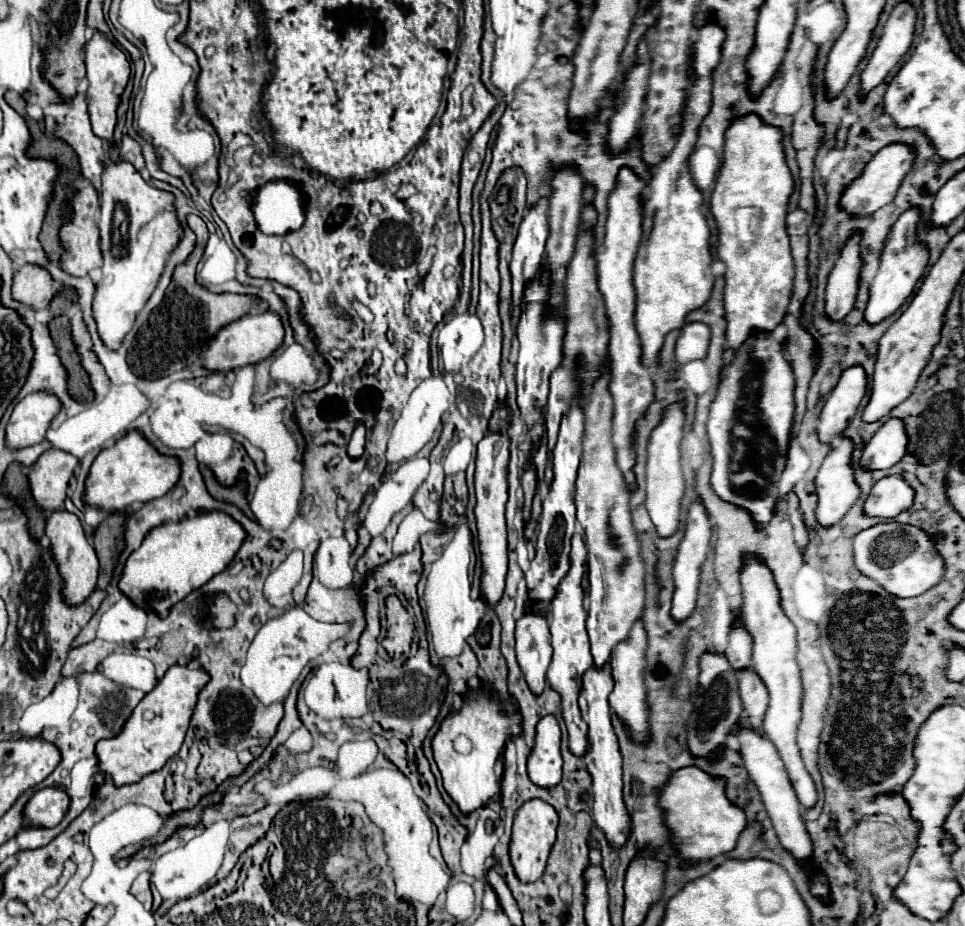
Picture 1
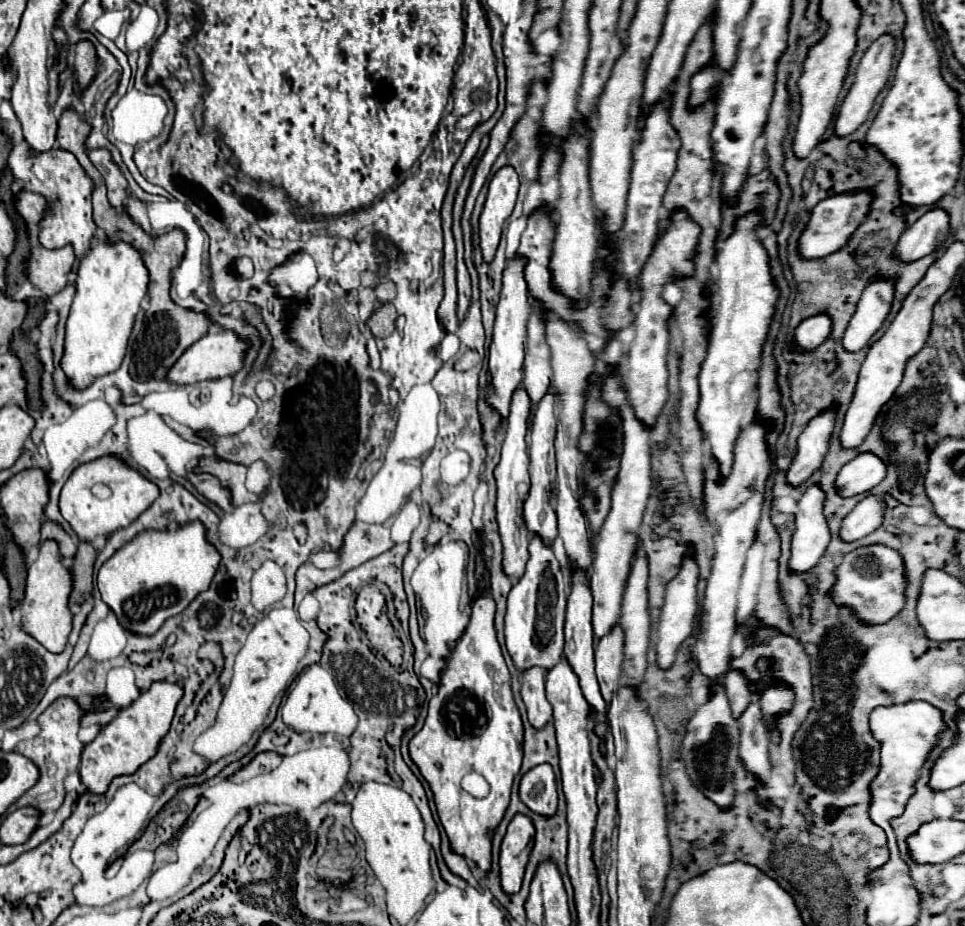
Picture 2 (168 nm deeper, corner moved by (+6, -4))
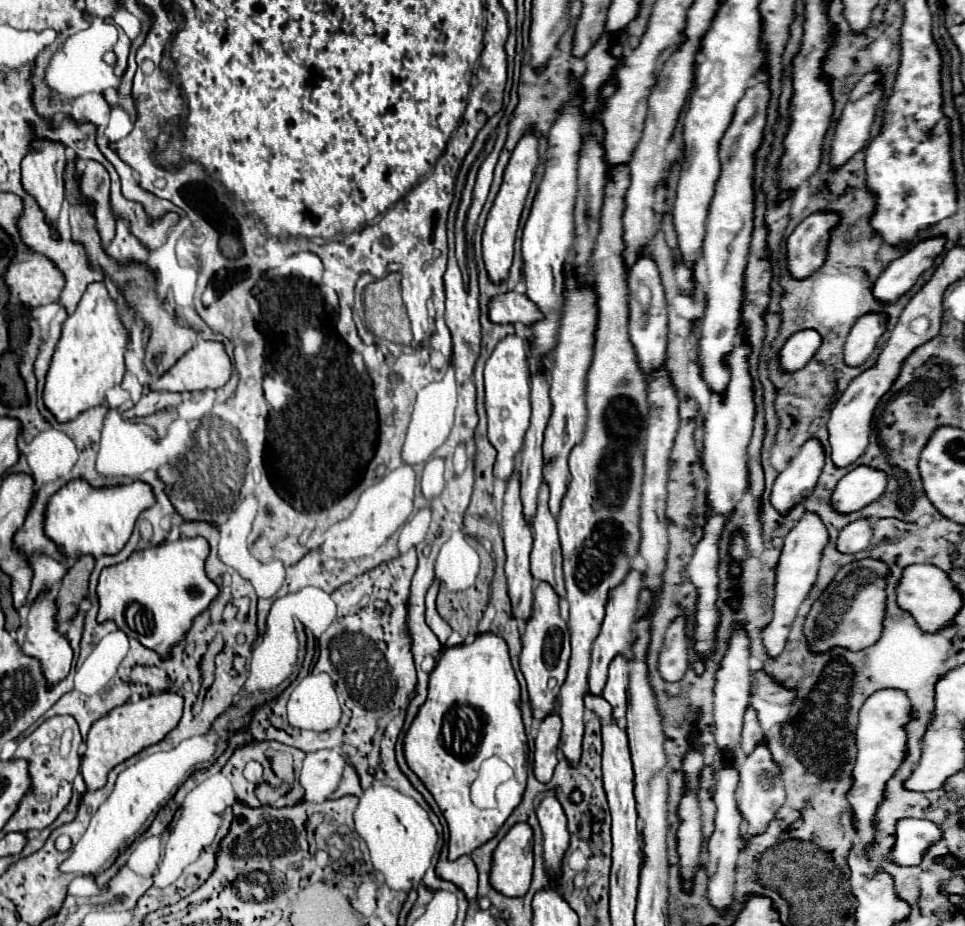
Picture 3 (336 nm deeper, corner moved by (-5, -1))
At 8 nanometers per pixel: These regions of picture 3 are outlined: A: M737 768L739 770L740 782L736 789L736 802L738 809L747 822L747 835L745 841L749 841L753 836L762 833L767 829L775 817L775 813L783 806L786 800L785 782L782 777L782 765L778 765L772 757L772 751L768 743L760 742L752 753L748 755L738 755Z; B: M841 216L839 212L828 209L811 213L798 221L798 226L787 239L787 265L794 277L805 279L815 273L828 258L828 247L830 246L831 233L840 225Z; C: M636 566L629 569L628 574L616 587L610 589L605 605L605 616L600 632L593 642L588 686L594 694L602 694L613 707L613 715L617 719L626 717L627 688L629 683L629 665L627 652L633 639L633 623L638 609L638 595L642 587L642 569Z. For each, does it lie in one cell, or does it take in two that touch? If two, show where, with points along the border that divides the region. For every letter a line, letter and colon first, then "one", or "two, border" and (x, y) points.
A: one
B: one
C: two, border (626, 654), (620, 652), (609, 662), (601, 693)

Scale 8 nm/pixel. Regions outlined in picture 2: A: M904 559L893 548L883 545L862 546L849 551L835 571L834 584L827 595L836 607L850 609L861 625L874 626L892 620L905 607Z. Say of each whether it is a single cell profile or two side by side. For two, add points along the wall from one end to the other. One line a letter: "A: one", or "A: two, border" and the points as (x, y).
A: one

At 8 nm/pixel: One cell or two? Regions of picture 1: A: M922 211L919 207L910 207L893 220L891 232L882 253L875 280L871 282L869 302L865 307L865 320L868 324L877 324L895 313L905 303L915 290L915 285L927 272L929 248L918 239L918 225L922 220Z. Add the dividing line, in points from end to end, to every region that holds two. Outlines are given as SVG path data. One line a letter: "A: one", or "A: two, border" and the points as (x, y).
A: one

